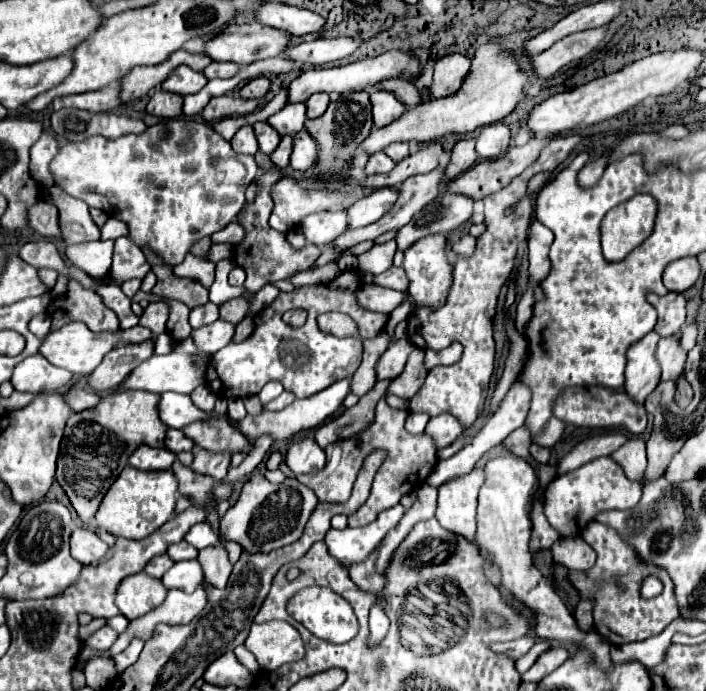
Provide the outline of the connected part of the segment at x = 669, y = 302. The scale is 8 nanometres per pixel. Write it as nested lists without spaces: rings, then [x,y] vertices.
[[[649,292],[647,302],[653,304],[659,312],[659,320],[657,320],[655,330],[661,336],[671,336],[681,330],[681,326],[685,324],[685,316],[687,316],[687,308],[685,308],[687,300],[683,294],[669,292],[667,296],[657,296],[657,294]]]

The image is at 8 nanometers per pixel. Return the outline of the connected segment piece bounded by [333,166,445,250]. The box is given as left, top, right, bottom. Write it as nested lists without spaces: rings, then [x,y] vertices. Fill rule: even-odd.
[[[437,166],[435,170],[431,170],[431,172],[427,172],[427,174],[417,174],[417,176],[407,178],[407,180],[403,182],[401,196],[399,196],[397,204],[393,206],[393,212],[389,212],[387,216],[383,216],[381,220],[377,220],[377,222],[373,222],[373,224],[369,224],[369,226],[365,226],[365,228],[347,230],[345,234],[341,234],[339,238],[333,240],[333,248],[337,248],[337,250],[343,250],[343,248],[345,248],[345,250],[347,250],[347,248],[351,248],[351,246],[355,246],[355,244],[359,244],[359,242],[363,242],[363,240],[375,240],[377,236],[381,236],[381,234],[385,234],[385,232],[389,232],[389,230],[403,228],[405,224],[409,224],[409,220],[411,220],[425,204],[429,204],[429,202],[433,202],[433,200],[437,198],[439,188],[443,186],[443,180],[445,180],[445,166]]]

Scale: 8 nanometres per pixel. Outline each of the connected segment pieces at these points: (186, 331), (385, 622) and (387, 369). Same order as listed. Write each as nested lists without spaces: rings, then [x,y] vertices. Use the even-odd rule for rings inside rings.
[[[169,300],[169,320],[167,320],[167,330],[169,334],[173,334],[175,340],[181,340],[183,336],[191,334],[191,326],[189,326],[189,308],[185,304],[181,304],[179,300]]]
[[[377,598],[375,604],[371,606],[371,612],[369,612],[369,638],[371,642],[381,642],[385,638],[385,632],[389,628],[389,618],[385,616],[383,612],[383,600]]]
[[[395,340],[389,344],[387,352],[383,352],[383,356],[377,362],[377,380],[393,380],[397,378],[407,362],[409,352],[415,346],[409,340]]]

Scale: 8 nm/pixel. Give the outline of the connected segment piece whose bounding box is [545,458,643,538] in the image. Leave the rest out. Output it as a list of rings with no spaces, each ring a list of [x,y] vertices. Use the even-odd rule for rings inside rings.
[[[597,458],[577,470],[557,476],[557,480],[553,480],[547,486],[545,516],[549,524],[553,524],[553,528],[559,530],[563,538],[567,538],[567,536],[579,534],[573,530],[573,526],[583,530],[593,520],[593,516],[601,510],[633,508],[641,500],[641,488],[643,486],[639,482],[627,480],[625,474],[621,472],[621,466],[615,464],[611,458]]]

